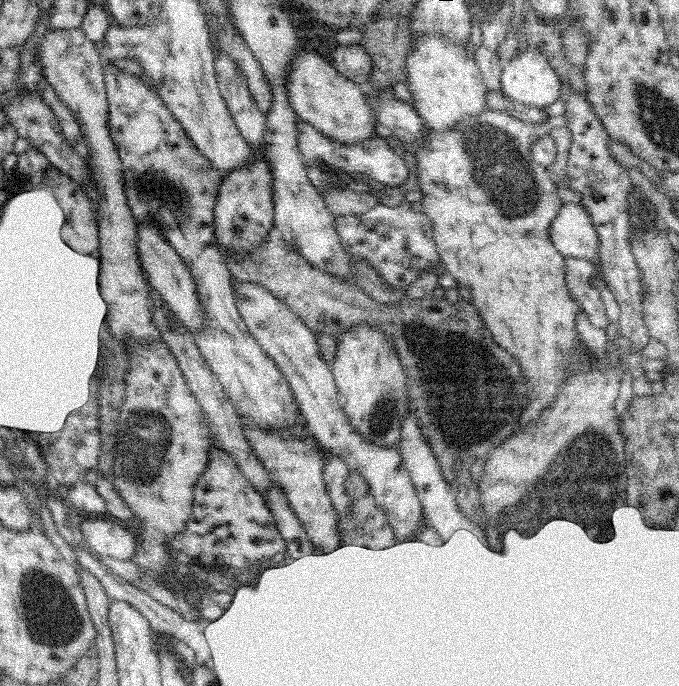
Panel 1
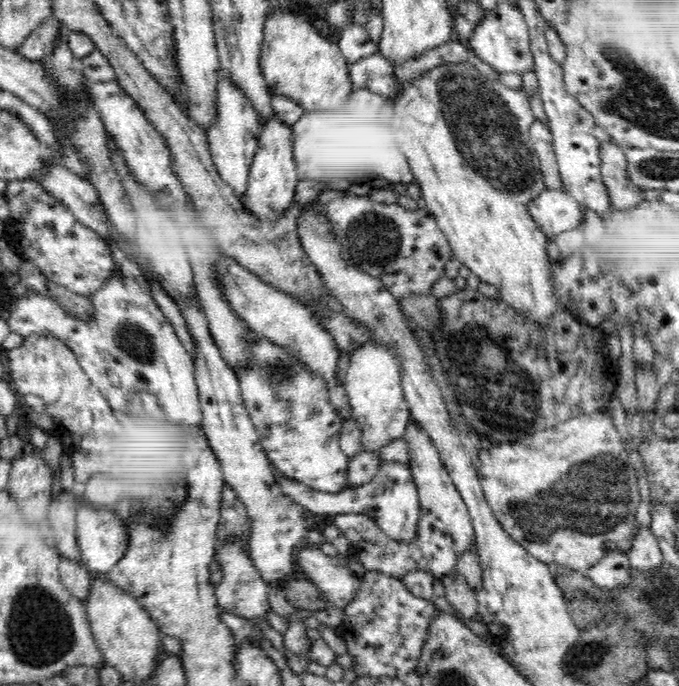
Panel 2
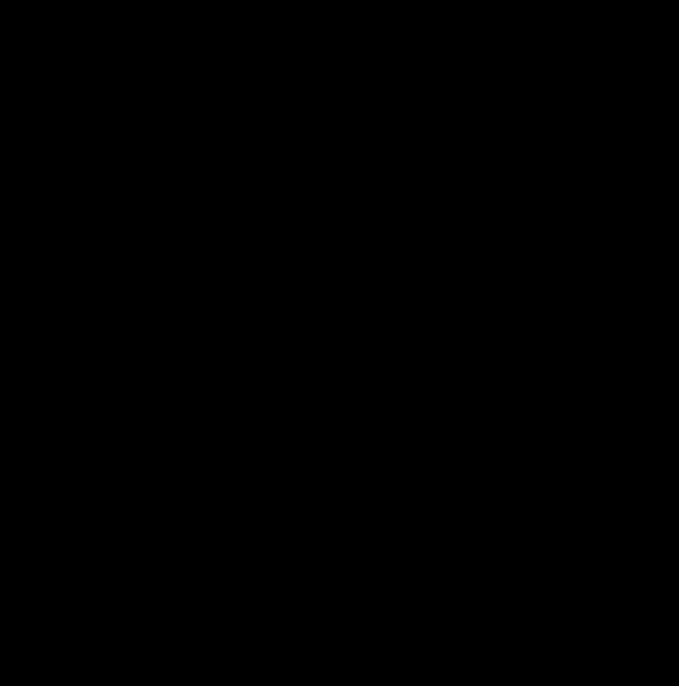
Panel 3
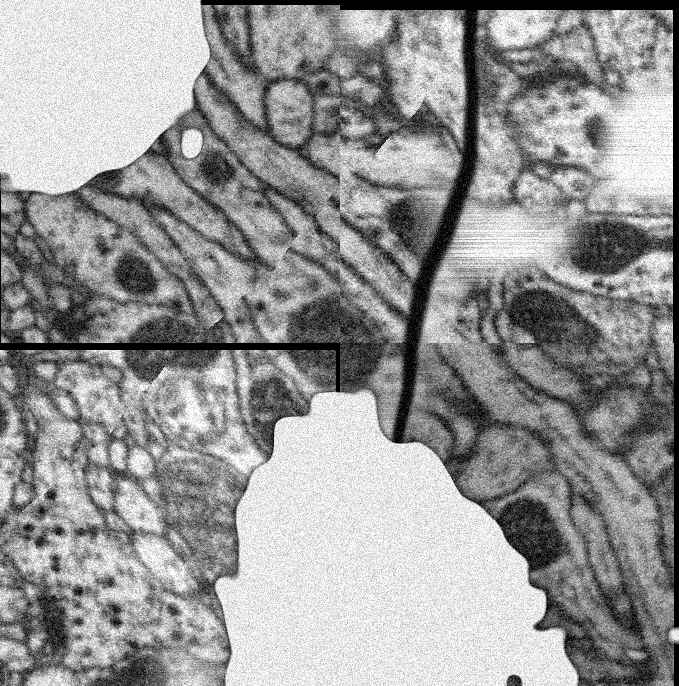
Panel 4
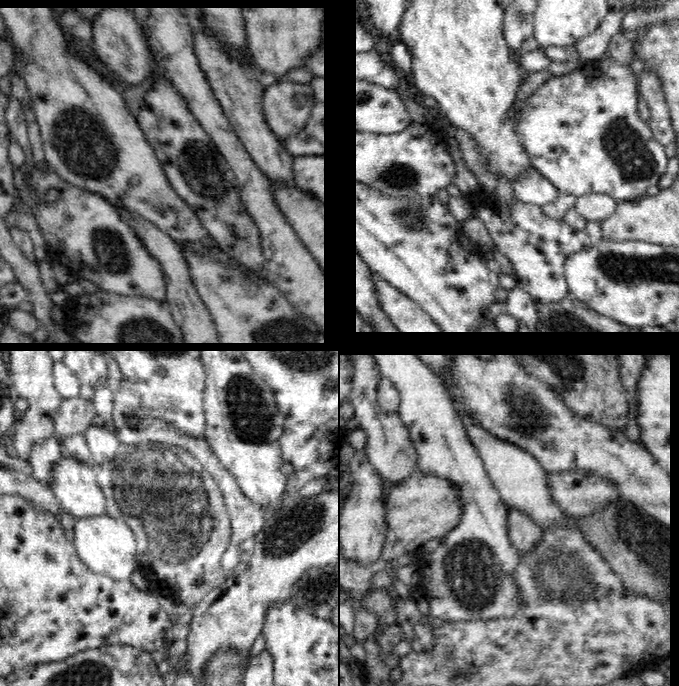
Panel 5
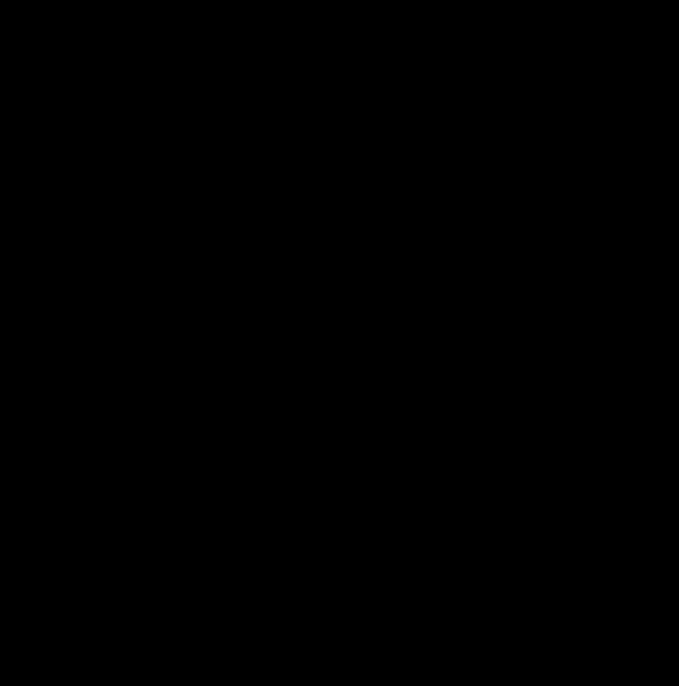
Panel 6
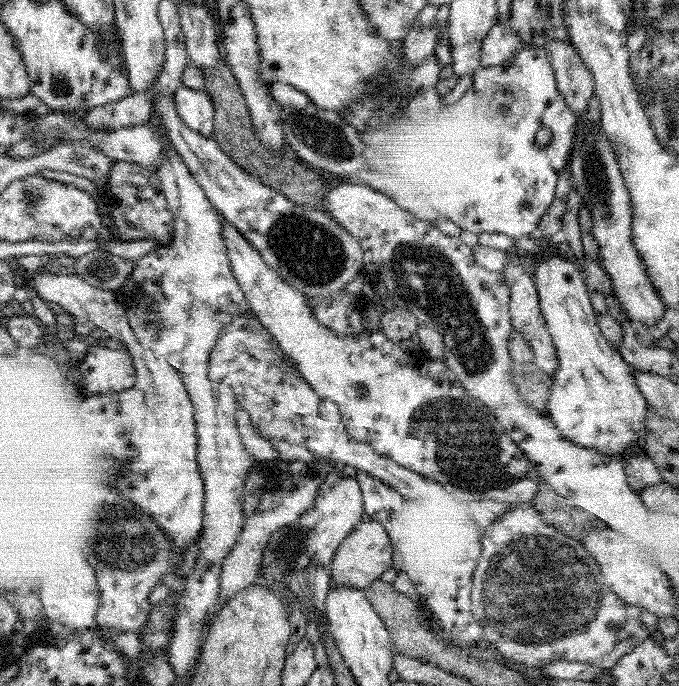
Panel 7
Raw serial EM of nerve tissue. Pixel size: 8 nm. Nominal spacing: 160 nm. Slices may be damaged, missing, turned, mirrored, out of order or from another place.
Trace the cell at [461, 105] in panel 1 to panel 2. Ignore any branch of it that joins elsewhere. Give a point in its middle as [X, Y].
[415, 16]

